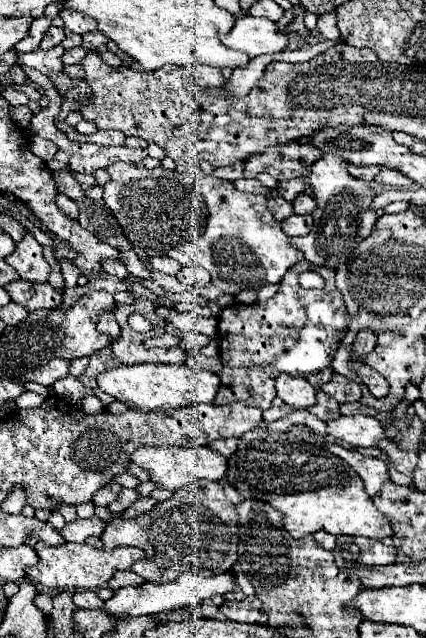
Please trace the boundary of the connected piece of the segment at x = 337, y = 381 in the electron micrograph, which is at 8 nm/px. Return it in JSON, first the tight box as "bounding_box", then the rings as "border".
{"bounding_box":[321,374,361,404],"border":[[[333,374],[333,378],[327,384],[323,384],[321,390],[331,398],[335,398],[339,404],[355,402],[361,398],[361,386],[355,380],[349,380],[341,374]]]}

